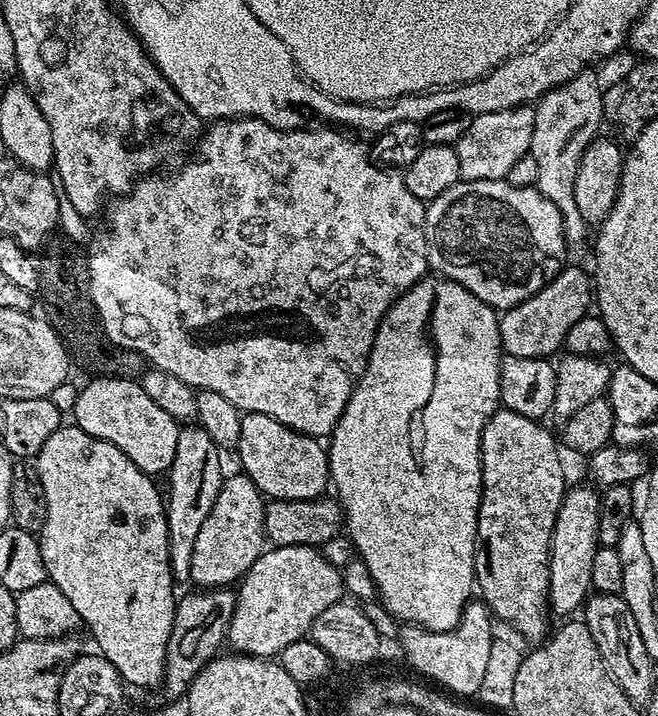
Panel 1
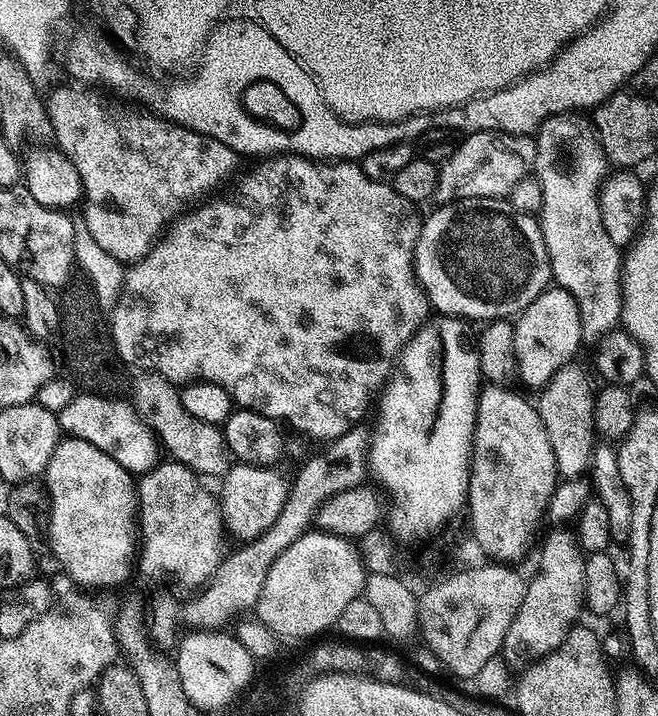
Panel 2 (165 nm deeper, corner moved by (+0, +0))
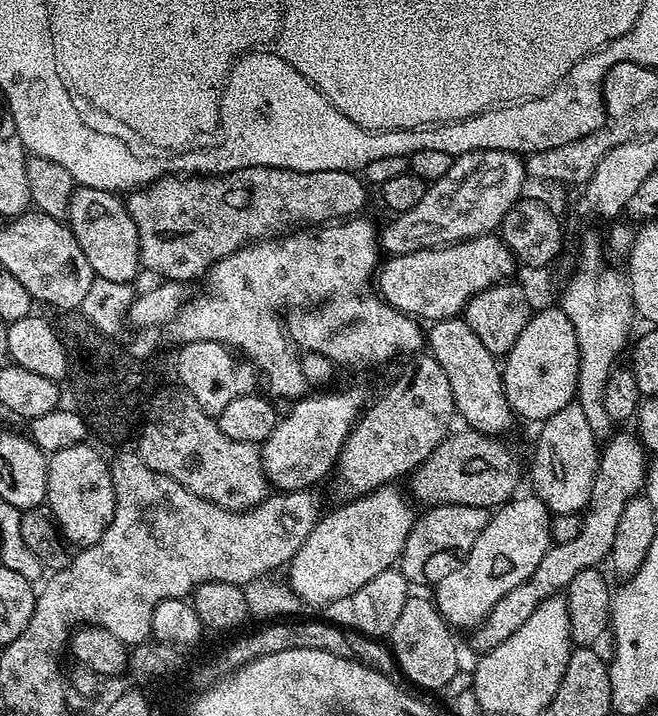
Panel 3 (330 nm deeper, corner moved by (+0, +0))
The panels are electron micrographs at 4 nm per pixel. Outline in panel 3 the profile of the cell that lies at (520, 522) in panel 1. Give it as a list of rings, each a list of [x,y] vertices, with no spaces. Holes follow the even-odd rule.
[[[462,318],[435,321],[427,329],[426,344],[438,366],[442,366],[446,378],[450,378],[450,390],[454,394],[459,419],[464,419],[469,429],[485,432],[487,436],[504,434],[514,421],[514,413],[504,393],[504,378],[498,357],[482,346],[478,334],[474,334]]]

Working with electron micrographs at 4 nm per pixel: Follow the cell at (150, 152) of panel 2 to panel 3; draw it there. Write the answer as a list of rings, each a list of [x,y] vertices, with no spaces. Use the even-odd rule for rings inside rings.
[[[254,166],[227,172],[221,176],[201,175],[199,178],[161,178],[153,181],[143,190],[129,191],[126,196],[128,213],[134,218],[134,226],[138,226],[138,242],[140,243],[140,263],[145,269],[157,272],[160,278],[168,282],[189,282],[198,276],[203,277],[209,268],[213,268],[218,261],[234,254],[246,244],[255,244],[257,240],[266,240],[288,234],[291,228],[300,228],[303,224],[311,226],[323,226],[341,220],[350,220],[361,215],[360,212],[368,204],[368,192],[365,181],[355,172],[343,172],[342,170],[314,170],[313,172],[299,172],[298,170],[286,170],[285,168],[271,168],[270,166]]]

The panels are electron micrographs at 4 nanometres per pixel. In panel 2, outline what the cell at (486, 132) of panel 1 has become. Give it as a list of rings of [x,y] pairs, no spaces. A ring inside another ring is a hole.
[[[470,132],[457,143],[454,154],[438,168],[438,182],[432,195],[437,205],[466,198],[499,200],[533,175],[536,166],[536,141],[532,136],[505,132]]]

